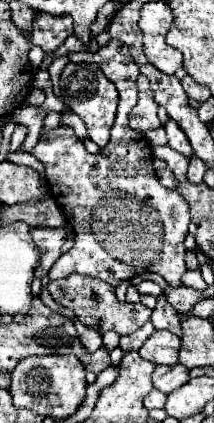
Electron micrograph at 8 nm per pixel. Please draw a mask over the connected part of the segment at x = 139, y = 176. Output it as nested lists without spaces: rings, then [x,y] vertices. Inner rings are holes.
[[[111,39],[97,53],[91,53],[89,61],[99,63],[105,77],[111,79],[119,91],[119,111],[111,128],[109,145],[105,145],[105,155],[87,153],[87,149],[83,147],[83,141],[75,135],[75,131],[63,125],[51,131],[41,131],[37,145],[31,149],[31,155],[35,155],[37,161],[45,167],[45,179],[47,179],[49,191],[53,193],[53,199],[61,207],[65,221],[75,233],[75,245],[67,253],[63,253],[59,261],[51,267],[49,279],[55,281],[55,279],[65,279],[71,273],[81,273],[81,275],[103,279],[109,285],[117,287],[121,281],[131,281],[133,277],[139,277],[141,273],[149,271],[149,273],[159,273],[169,285],[179,287],[181,277],[187,271],[185,259],[183,259],[185,257],[183,241],[187,235],[187,225],[191,221],[191,215],[189,215],[187,201],[183,201],[183,197],[177,191],[165,189],[157,181],[157,175],[153,169],[153,149],[147,137],[129,127],[129,113],[137,103],[139,69],[133,63],[127,47],[119,39]]]

